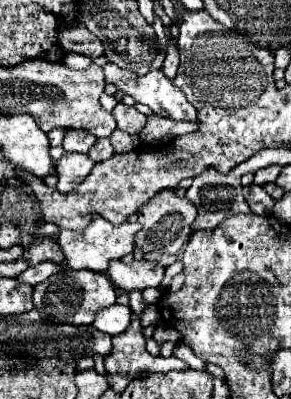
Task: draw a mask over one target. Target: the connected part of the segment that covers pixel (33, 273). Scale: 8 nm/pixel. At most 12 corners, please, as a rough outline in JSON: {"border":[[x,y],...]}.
{"border":[[42,262],[26,268],[18,280],[36,286],[58,272],[58,264]]}

